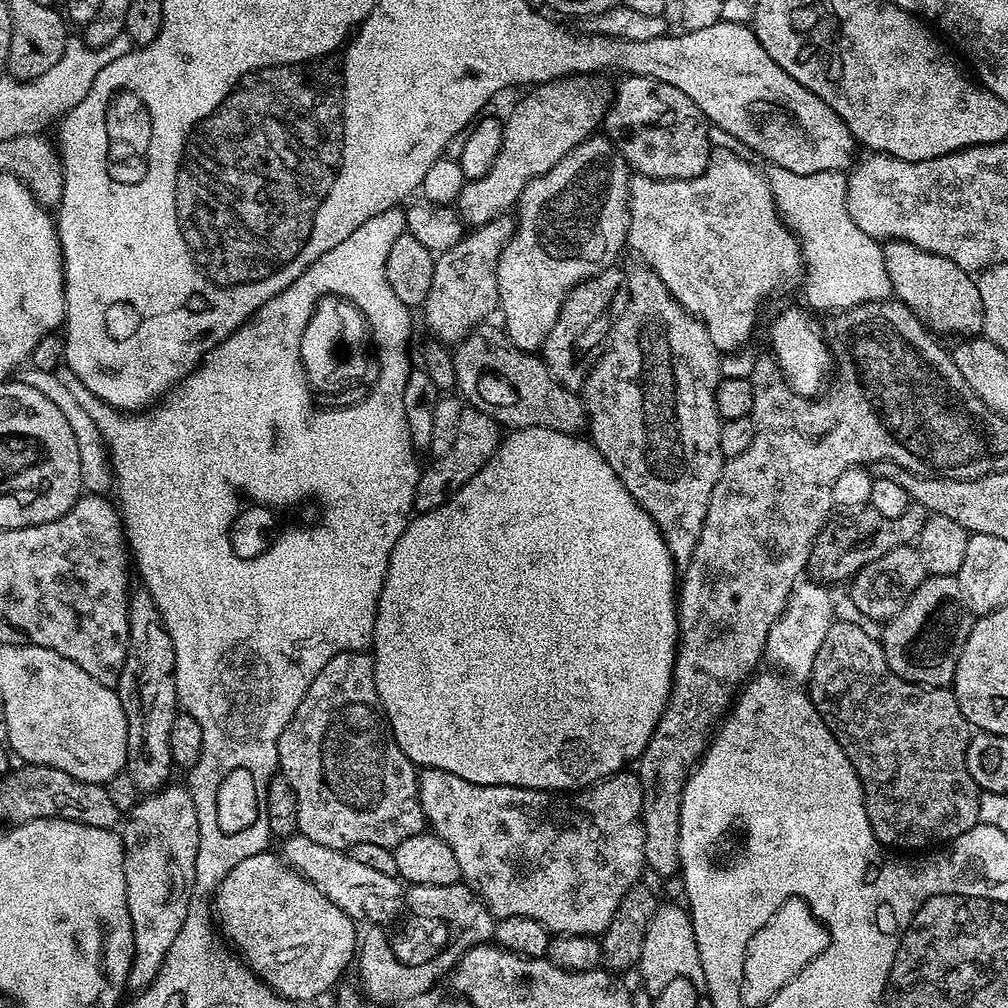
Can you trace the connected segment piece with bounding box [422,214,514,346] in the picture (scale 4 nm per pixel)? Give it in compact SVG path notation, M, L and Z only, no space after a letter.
M505 214L490 222L473 227L450 250L436 256L434 282L430 282L430 294L422 305L424 320L428 323L431 335L445 346L455 346L465 340L479 324L489 319L491 312L497 311L498 258L505 244L512 237L514 220Z

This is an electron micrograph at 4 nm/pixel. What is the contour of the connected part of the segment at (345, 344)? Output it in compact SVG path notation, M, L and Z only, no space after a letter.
M321 296L302 334L300 360L304 363L304 375L315 391L316 388L320 392L356 388L368 375L371 377L374 360L370 355L368 321L356 305L340 296Z

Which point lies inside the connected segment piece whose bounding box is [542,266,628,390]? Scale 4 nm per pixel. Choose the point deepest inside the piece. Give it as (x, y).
(588, 313)

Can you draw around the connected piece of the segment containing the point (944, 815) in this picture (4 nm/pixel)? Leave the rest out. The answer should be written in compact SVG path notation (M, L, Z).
M841 618L829 626L806 684L813 706L835 734L858 774L864 791L866 818L870 818L870 826L881 846L928 850L958 838L958 834L980 823L982 790L974 778L970 778L966 766L966 750L974 729L962 714L951 687L925 688L894 674L886 662L883 643L866 629Z

